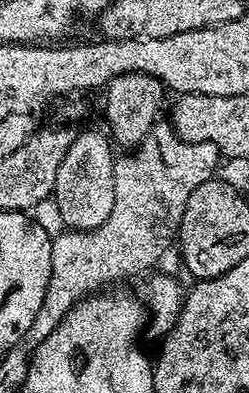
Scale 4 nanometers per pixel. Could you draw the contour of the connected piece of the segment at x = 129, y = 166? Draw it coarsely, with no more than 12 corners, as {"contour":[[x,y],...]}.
{"contour":[[155,128],[115,160],[96,230],[51,244],[34,333],[106,282],[150,271],[176,241],[217,144]]}

